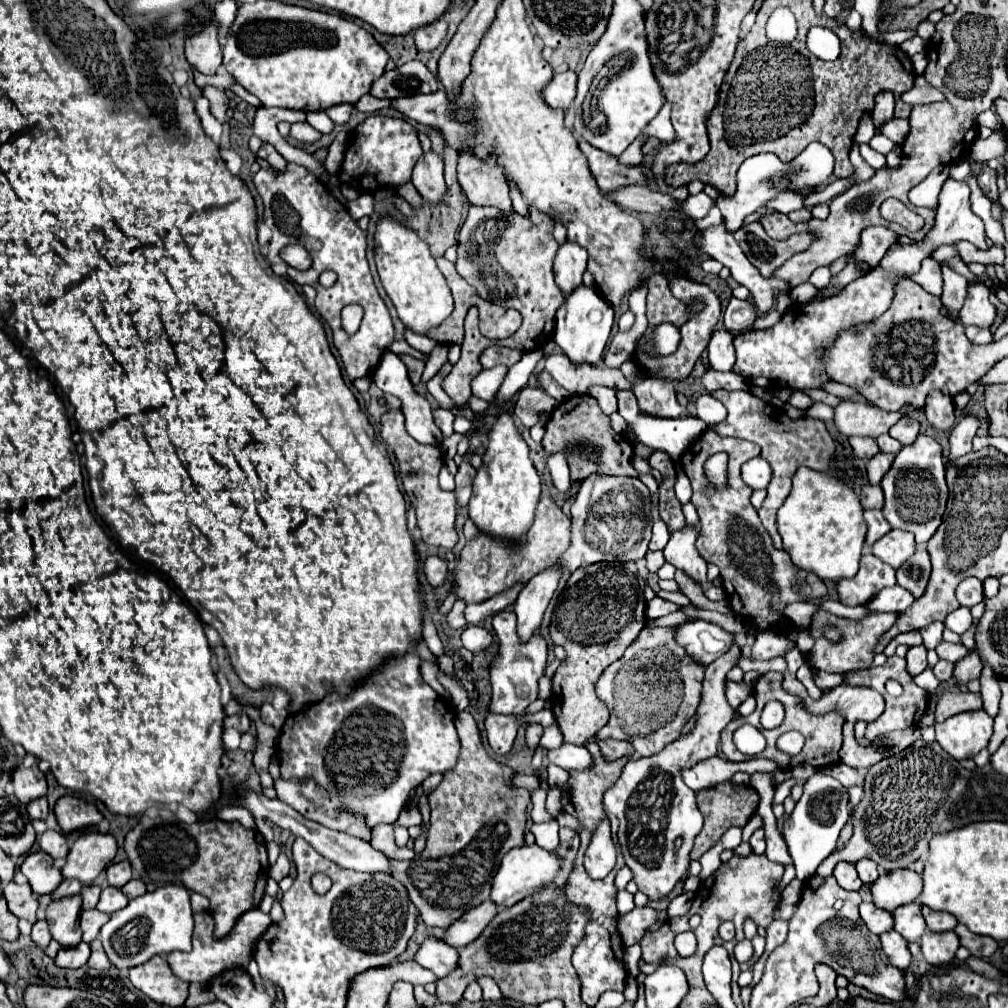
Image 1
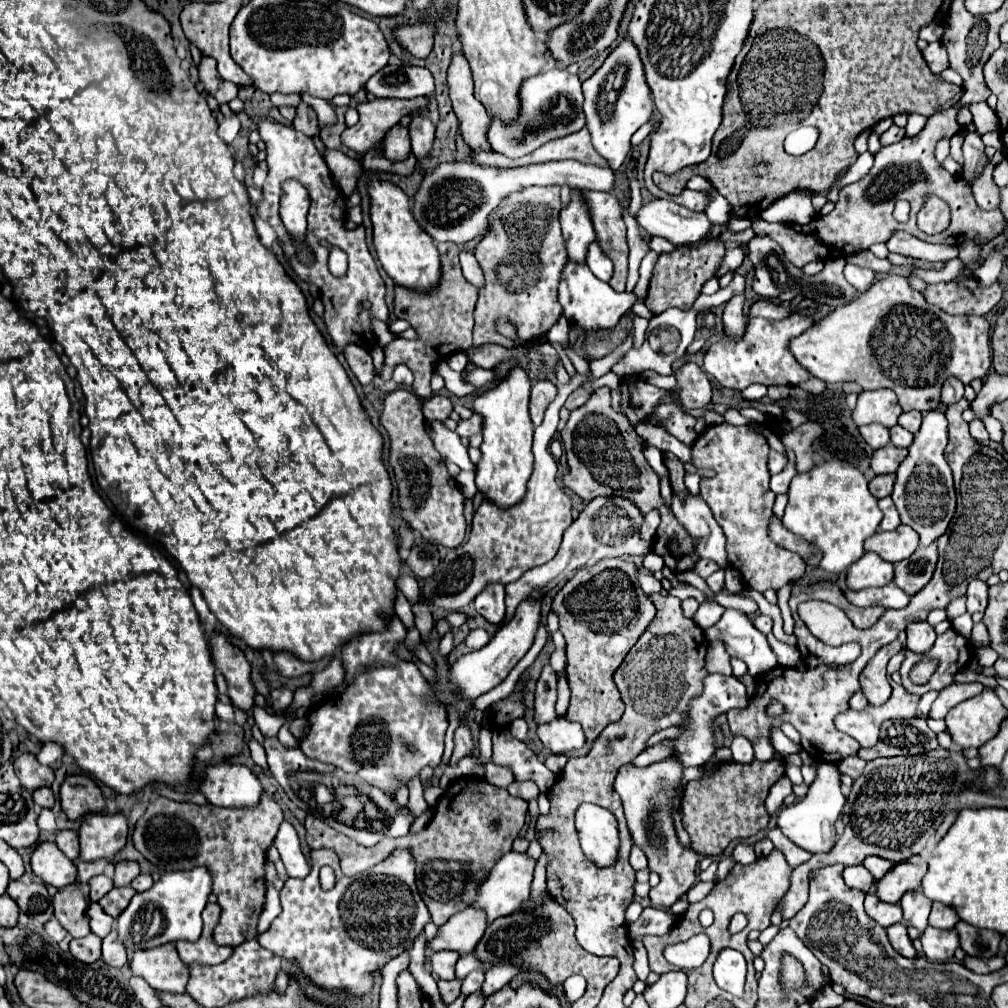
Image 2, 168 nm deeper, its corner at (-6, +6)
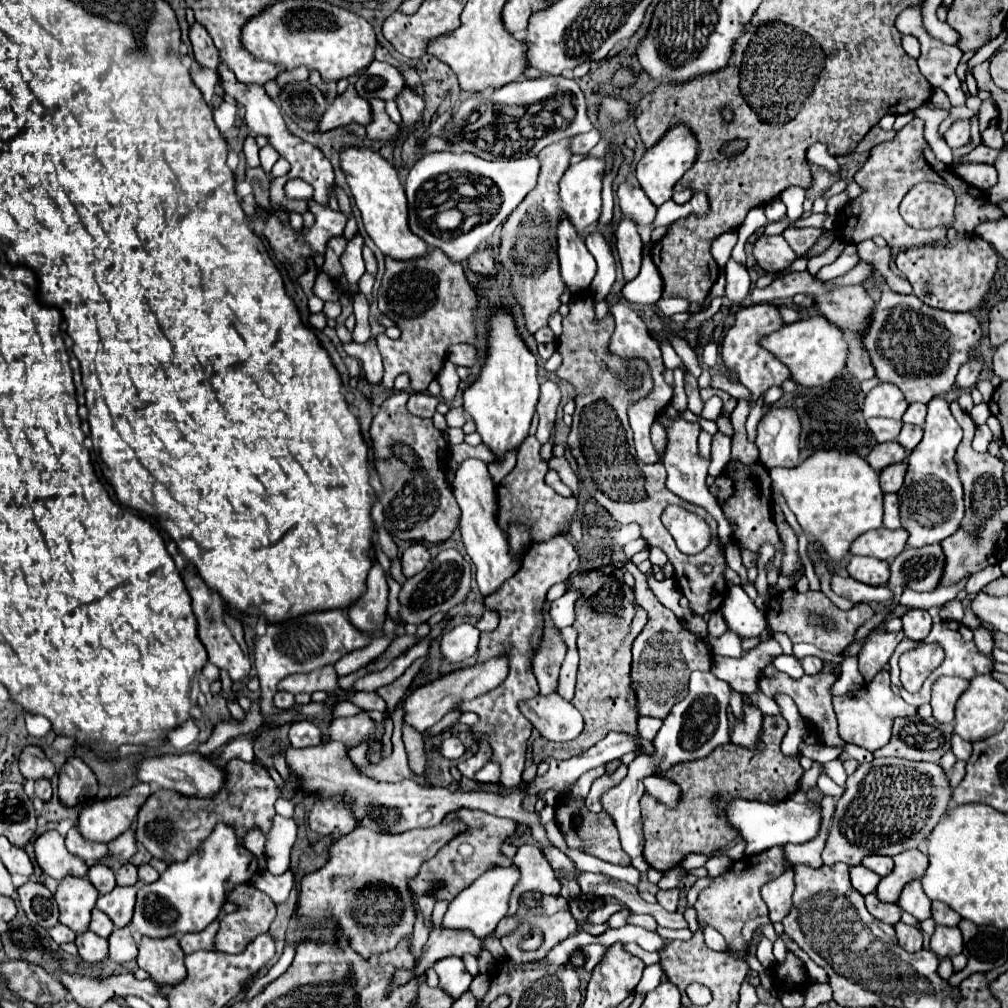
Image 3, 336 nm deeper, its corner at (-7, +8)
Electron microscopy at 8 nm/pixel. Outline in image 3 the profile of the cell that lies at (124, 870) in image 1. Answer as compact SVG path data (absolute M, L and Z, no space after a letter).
M131 862L123 864L123 866L115 872L115 878L117 878L117 884L119 884L119 886L137 884L137 866L133 866Z

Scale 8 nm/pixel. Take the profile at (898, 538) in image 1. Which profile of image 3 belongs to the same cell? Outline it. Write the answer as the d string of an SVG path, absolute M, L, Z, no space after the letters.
M875 528L869 532L863 532L853 544L851 554L861 556L873 556L879 560L893 560L899 556L907 546L907 532L903 528L887 530L887 528Z

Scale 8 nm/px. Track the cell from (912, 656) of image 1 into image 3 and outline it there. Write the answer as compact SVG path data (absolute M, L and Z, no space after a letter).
M909 610L903 618L903 632L909 640L921 642L931 632L931 616L927 610Z

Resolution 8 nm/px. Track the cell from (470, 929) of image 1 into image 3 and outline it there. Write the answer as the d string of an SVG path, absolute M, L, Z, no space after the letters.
M435 928L429 934L427 944L423 946L423 954L419 958L419 964L415 966L413 972L399 972L395 976L395 984L405 984L407 980L411 980L413 976L421 976L425 974L425 970L429 966L433 966L433 962L445 958L445 956L463 956L463 954L479 954L479 944L481 940L475 938L475 934L467 934L467 930L443 930L443 928Z

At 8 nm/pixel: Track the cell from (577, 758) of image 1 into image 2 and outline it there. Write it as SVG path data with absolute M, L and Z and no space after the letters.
M554 718L550 724L540 724L536 732L542 744L554 754L578 750L582 744L586 744L582 726L578 722L570 722L568 718Z

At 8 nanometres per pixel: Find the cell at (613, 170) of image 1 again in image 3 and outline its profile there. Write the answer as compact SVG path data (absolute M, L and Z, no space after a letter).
M591 130L591 132L587 132L587 134L577 134L577 136L573 136L571 138L571 154L579 154L579 156L585 156L585 154L589 154L589 150L599 142L599 138L601 138L601 134L599 134L599 130Z

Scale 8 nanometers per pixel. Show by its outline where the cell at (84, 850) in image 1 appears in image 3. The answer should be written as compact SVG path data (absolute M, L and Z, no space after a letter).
M137 784L131 790L101 802L91 802L83 806L79 814L79 832L83 838L91 842L109 844L111 840L119 838L119 834L131 828L133 818L137 816L139 808L151 796L149 784Z

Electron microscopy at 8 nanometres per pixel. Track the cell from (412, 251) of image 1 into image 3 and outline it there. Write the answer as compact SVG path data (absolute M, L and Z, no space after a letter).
M345 148L341 152L341 168L347 176L347 184L351 188L351 194L355 198L355 204L361 212L365 230L369 238L377 244L377 248L389 256L395 258L397 262L403 260L415 260L423 258L423 254L429 252L429 246L417 236L411 234L409 222L407 222L407 198L405 190L397 178L395 168L383 160L377 152L371 150L361 150L361 148Z

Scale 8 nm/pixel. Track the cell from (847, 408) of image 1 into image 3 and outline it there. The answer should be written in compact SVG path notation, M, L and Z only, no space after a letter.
M895 384L875 386L863 402L863 416L865 418L883 416L883 418L901 420L905 410L907 410L907 402Z

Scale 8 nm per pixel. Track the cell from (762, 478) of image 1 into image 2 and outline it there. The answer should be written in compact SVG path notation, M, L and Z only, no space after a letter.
M770 450L770 458L768 458L768 468L770 468L770 474L778 474L782 472L782 468L786 466L786 456L776 452L776 450Z

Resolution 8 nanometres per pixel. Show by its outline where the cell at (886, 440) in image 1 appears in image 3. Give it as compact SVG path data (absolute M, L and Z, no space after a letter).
M903 424L897 442L905 448L905 450L913 450L923 438L923 428L921 426L911 426L911 424Z

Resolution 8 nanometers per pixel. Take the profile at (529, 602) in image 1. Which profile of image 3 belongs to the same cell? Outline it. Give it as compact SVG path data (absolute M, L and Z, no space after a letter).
M501 654L499 658L489 658L487 662L475 662L471 666L453 670L449 674L439 676L437 680L425 682L423 686L419 686L417 690L413 690L409 694L409 698L405 700L405 722L411 724L417 732L425 732L427 728L431 728L433 724L437 724L447 712L451 712L453 708L457 708L457 702L465 702L471 698L477 698L493 688L497 688L509 674L509 662L507 662L507 654Z

